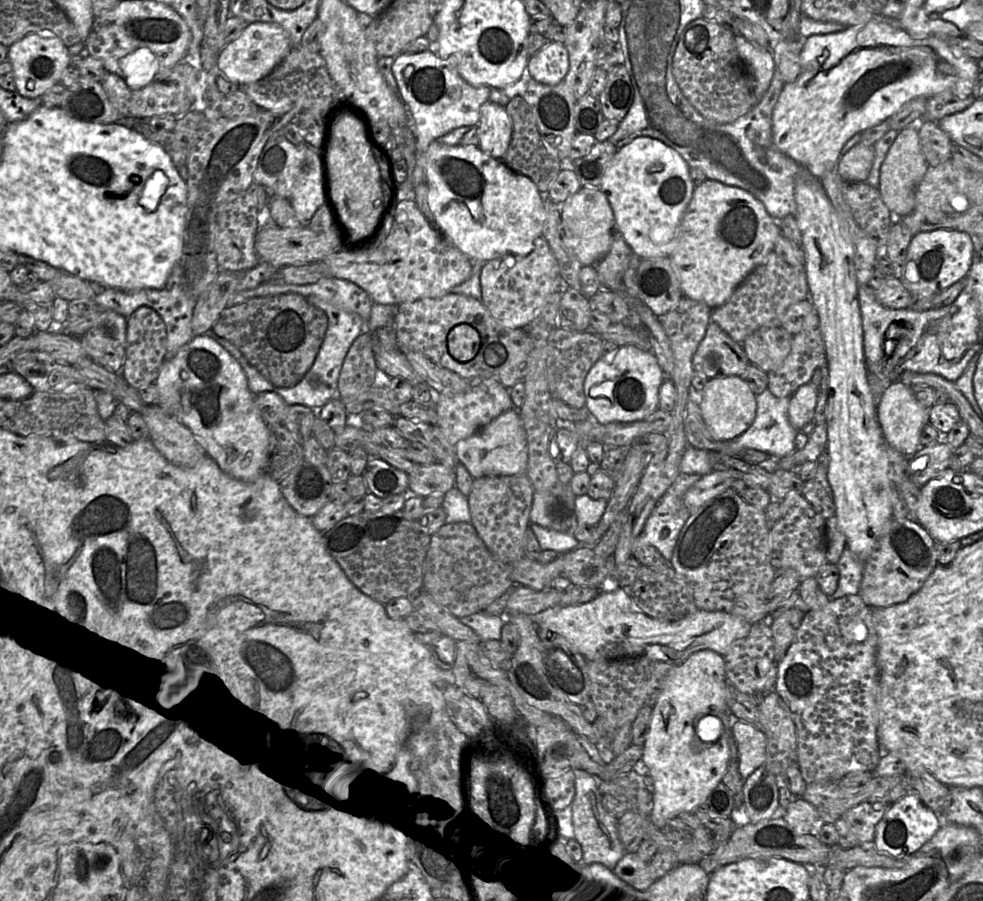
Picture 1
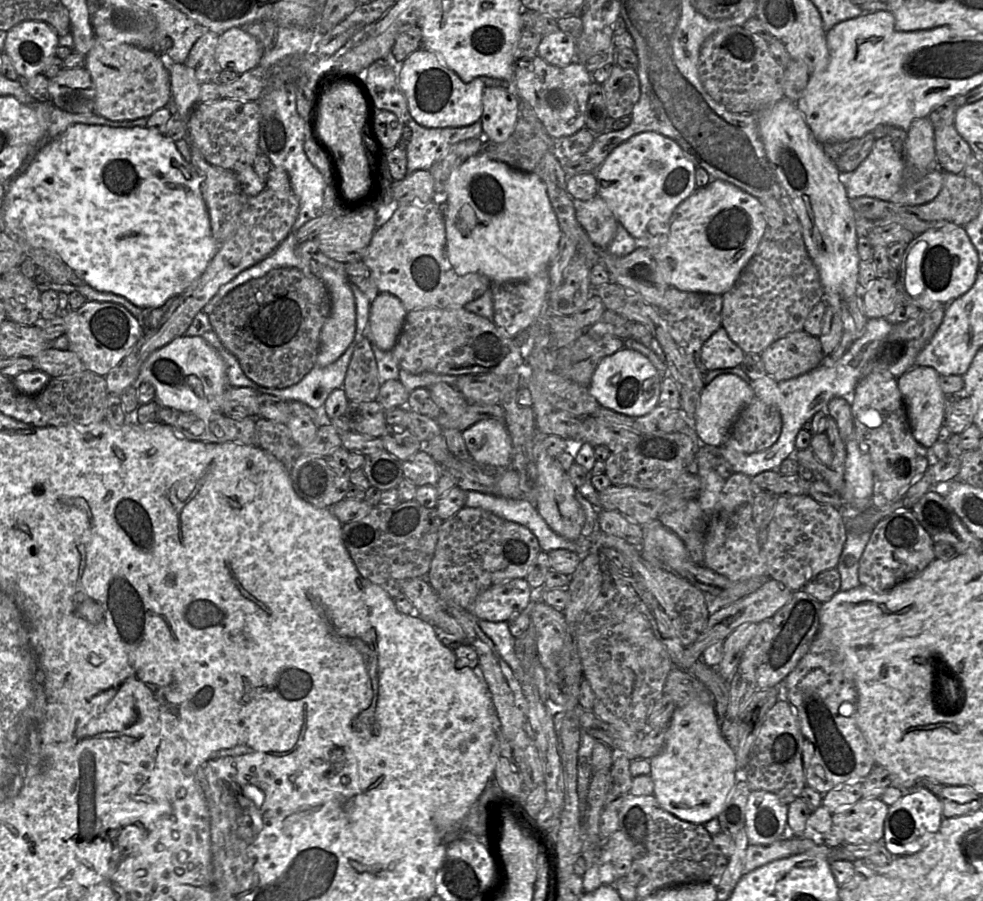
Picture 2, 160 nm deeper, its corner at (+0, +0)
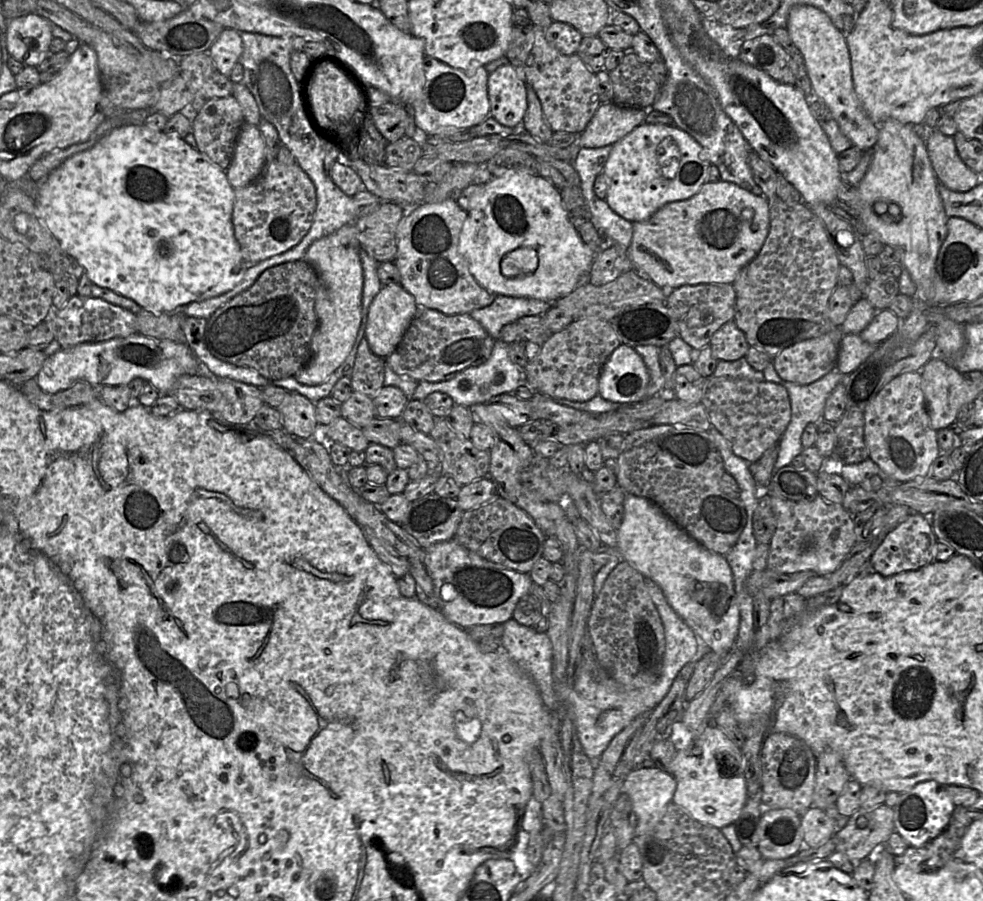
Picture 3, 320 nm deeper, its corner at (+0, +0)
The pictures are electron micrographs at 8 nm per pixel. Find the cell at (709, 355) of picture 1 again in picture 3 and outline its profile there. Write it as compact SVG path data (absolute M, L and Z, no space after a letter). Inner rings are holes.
M733 319L723 324L712 335L709 346L718 361L735 361L745 357L750 347L745 334Z

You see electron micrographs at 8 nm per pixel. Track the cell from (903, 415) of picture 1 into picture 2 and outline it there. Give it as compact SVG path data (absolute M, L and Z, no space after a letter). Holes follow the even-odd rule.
M914 366L897 378L898 388L902 394L908 421L913 437L922 446L931 450L937 441L940 428L945 423L945 393L942 391L940 374L932 367Z

